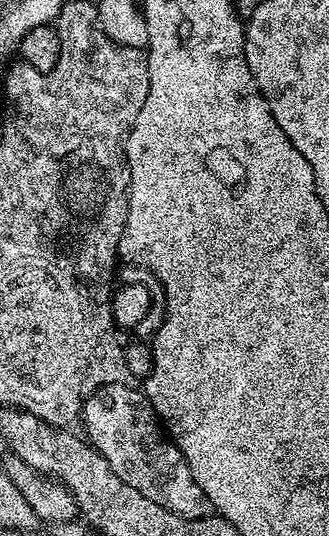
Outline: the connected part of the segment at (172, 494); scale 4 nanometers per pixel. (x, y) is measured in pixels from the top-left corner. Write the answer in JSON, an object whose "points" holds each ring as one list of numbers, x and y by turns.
{"points":[[133,386,100,387,96,394,92,394,85,401,80,421,85,422,83,434,89,445,100,452,103,460,107,460,107,464,111,464,111,472,115,472,115,476,119,476,123,484,131,484,135,492,143,492,147,500,155,500,155,504,175,512,181,518,214,517,215,511,211,500,207,500,207,492,203,492,203,488,195,484,195,476,191,476,191,468,187,468,183,452,179,452,177,445,167,437,161,419,157,417,155,408,149,403,144,389]]}

